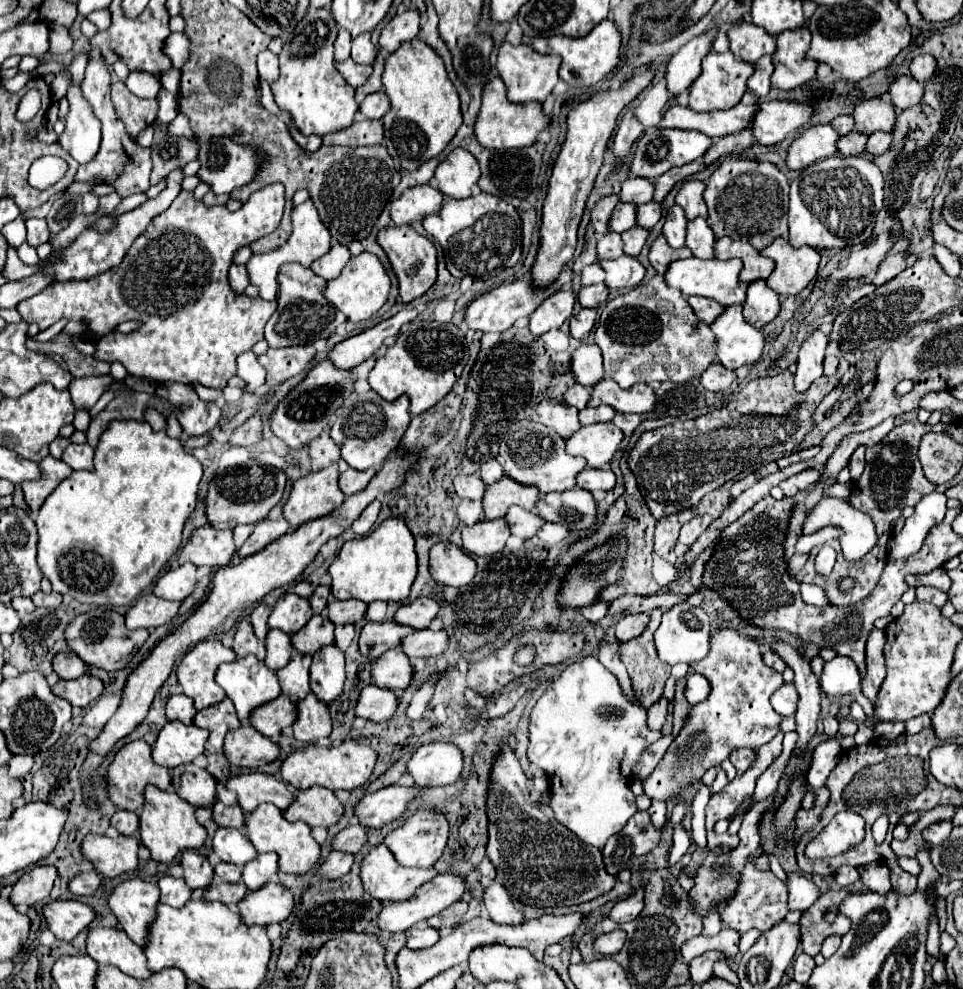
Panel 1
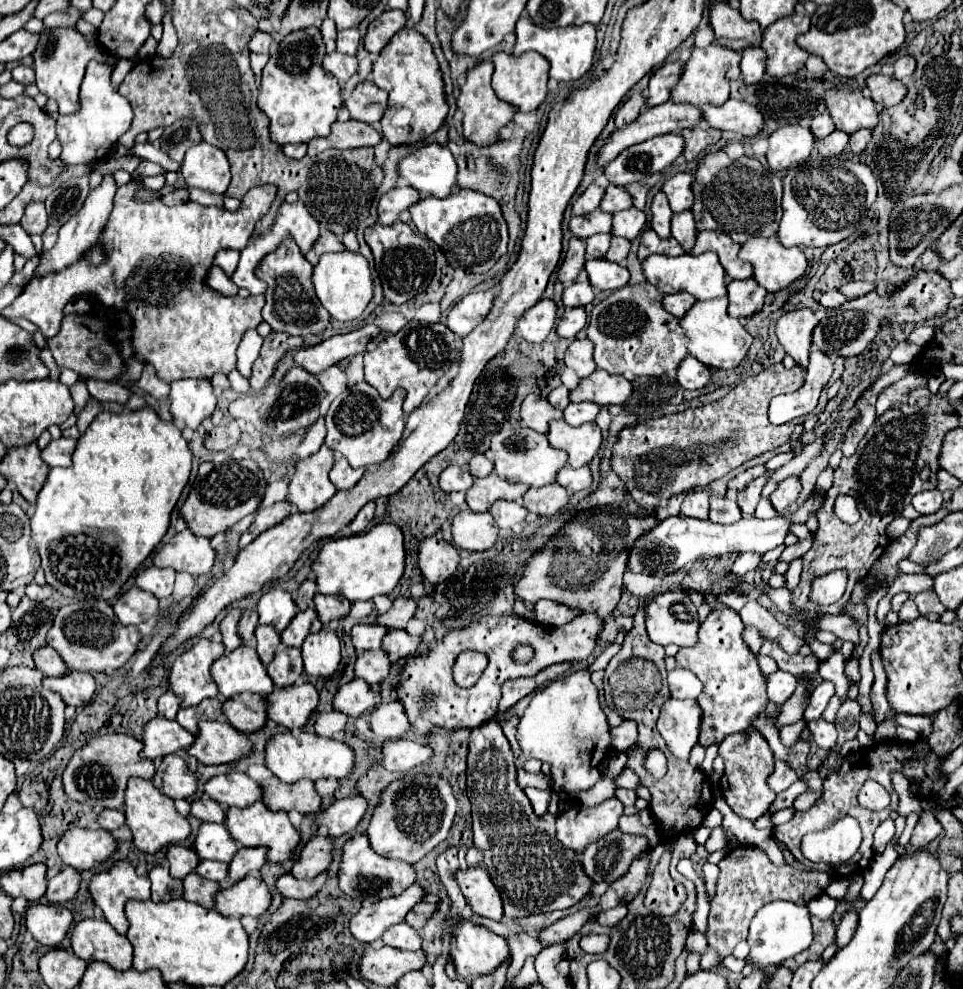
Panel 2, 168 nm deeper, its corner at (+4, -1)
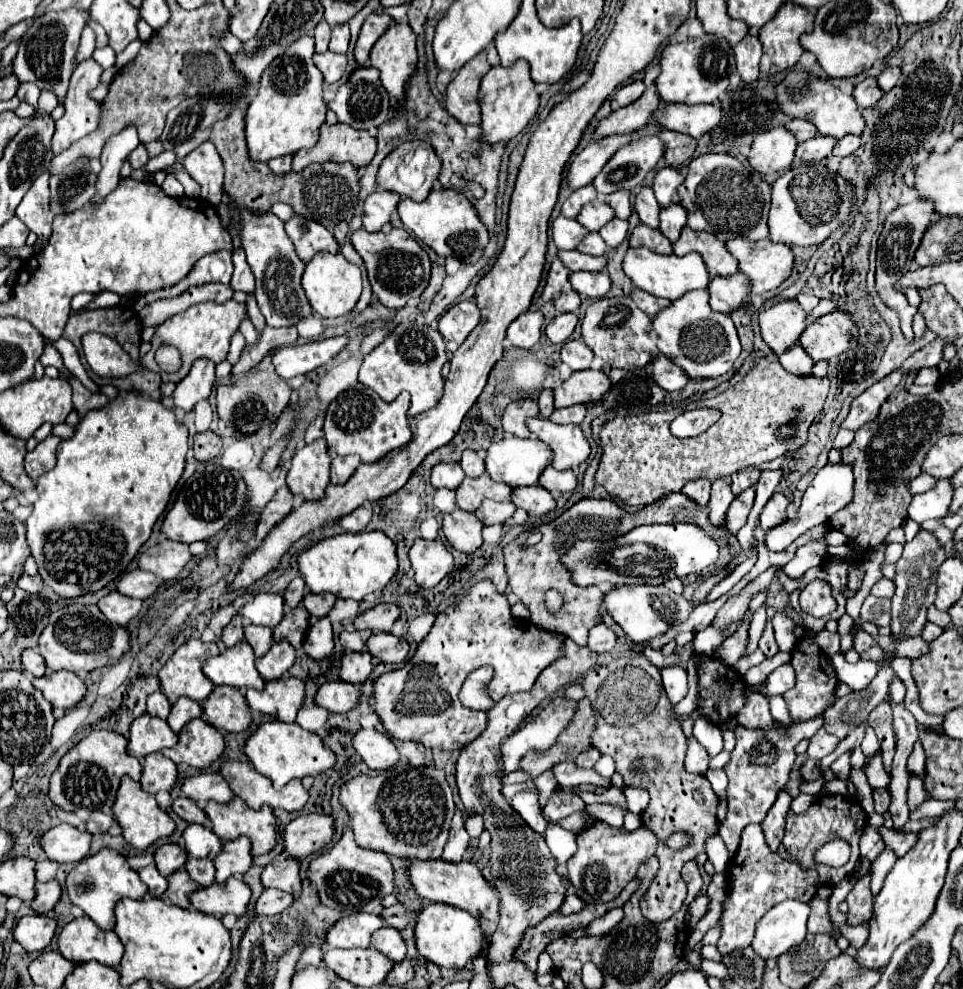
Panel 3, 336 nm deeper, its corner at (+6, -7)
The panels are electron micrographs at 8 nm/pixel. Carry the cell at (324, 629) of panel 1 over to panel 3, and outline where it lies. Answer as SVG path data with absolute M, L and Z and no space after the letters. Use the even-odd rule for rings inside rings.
M298 606L298 608L290 610L290 612L284 616L284 620L278 624L278 628L274 628L274 640L276 640L276 642L286 640L286 642L292 644L296 650L300 650L308 626L310 626L310 614L306 612L306 608Z

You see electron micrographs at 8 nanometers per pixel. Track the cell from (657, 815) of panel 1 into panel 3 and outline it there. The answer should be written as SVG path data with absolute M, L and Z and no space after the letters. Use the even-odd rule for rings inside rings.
M626 788L624 794L628 800L628 810L634 814L642 814L648 804L648 792L642 788Z

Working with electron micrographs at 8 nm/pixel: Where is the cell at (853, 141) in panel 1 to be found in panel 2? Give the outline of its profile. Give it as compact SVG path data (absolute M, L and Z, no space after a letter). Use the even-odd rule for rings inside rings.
M834 130L832 134L828 134L826 138L820 138L820 140L816 140L816 150L818 150L818 154L822 154L822 156L838 156L838 154L842 154L844 152L844 148L846 148L846 144L848 144L848 134L844 134L844 132L840 132L840 130Z

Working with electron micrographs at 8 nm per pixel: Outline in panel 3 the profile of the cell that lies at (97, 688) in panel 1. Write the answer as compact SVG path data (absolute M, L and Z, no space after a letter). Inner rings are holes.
M48 670L46 676L34 678L32 680L34 688L38 688L44 698L54 706L54 708L74 708L84 696L86 696L86 684L74 674L74 672L52 672Z

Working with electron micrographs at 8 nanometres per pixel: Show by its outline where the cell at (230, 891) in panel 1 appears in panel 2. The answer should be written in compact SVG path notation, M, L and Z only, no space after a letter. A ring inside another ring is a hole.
M196 872L188 874L188 878L184 878L182 882L184 882L184 894L182 894L184 900L200 904L204 908L214 906L214 894L216 894L216 890L220 890L220 886L216 882L200 878Z

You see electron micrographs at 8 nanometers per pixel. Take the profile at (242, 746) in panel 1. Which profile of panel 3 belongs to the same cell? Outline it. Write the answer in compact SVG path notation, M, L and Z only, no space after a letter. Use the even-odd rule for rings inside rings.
M194 718L178 734L178 744L174 748L162 750L162 754L176 764L186 762L194 768L204 770L222 758L224 748L224 736L202 718Z

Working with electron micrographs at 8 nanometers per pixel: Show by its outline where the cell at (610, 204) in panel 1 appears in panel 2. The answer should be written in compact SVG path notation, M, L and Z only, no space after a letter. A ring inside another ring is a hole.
M590 184L572 204L572 214L576 216L584 216L584 214L590 214L592 210L596 210L600 206L600 200L604 196L604 188L596 186L596 184Z

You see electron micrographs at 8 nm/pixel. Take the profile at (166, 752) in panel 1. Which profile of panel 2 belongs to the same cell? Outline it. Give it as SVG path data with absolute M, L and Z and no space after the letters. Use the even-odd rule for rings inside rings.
M160 718L146 722L142 734L142 756L148 760L160 760L164 754L174 754L194 742L194 736L188 734L176 720Z

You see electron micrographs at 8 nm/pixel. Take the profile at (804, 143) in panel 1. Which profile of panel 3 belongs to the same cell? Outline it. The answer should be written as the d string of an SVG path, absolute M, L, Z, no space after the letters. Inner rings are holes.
M772 128L754 138L750 150L750 166L762 176L770 172L784 172L794 160L798 148L796 136L786 128Z

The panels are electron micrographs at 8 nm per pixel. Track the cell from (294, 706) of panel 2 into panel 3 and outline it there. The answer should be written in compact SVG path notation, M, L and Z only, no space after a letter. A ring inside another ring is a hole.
M286 674L282 680L266 682L266 688L262 692L258 690L246 690L246 702L252 710L258 710L262 714L268 714L280 722L292 724L296 720L298 710L304 702L304 682Z

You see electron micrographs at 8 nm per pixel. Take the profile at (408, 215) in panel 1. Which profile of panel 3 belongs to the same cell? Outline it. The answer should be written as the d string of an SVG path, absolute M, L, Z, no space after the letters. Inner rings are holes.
M378 190L374 194L370 194L364 202L364 228L368 232L378 232L384 224L390 222L390 214L398 208L398 202L402 198L396 192L388 192L388 190Z

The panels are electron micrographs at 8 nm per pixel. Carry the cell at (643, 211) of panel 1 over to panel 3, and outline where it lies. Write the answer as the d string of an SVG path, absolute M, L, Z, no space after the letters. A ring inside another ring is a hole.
M614 218L614 220L610 220L606 226L602 226L598 234L604 238L604 242L606 242L610 248L616 248L616 246L620 246L620 244L626 240L626 236L628 236L628 222Z

